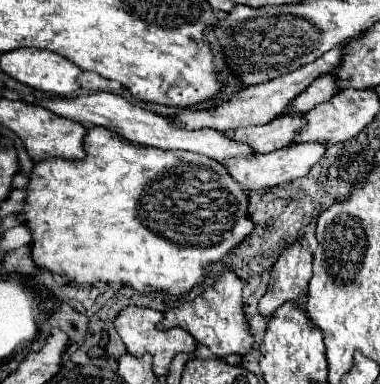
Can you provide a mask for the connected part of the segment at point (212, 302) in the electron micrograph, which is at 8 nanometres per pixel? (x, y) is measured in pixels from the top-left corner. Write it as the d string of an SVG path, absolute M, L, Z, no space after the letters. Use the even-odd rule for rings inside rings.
M225 272L213 286L209 286L201 296L191 302L185 302L177 308L165 312L165 320L157 328L173 328L179 326L187 330L199 344L205 344L217 358L225 358L229 354L247 356L253 350L253 334L249 330L249 322L243 312L243 280L233 274Z

